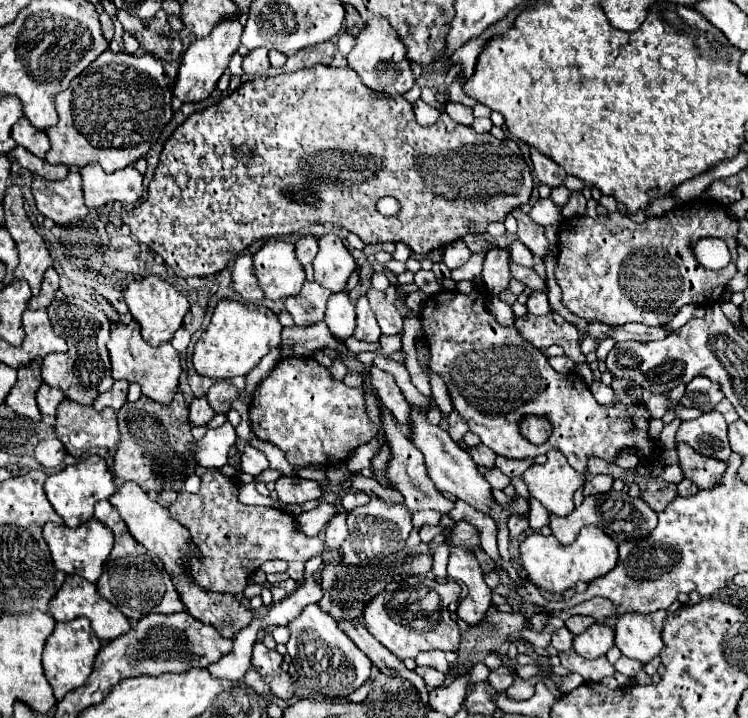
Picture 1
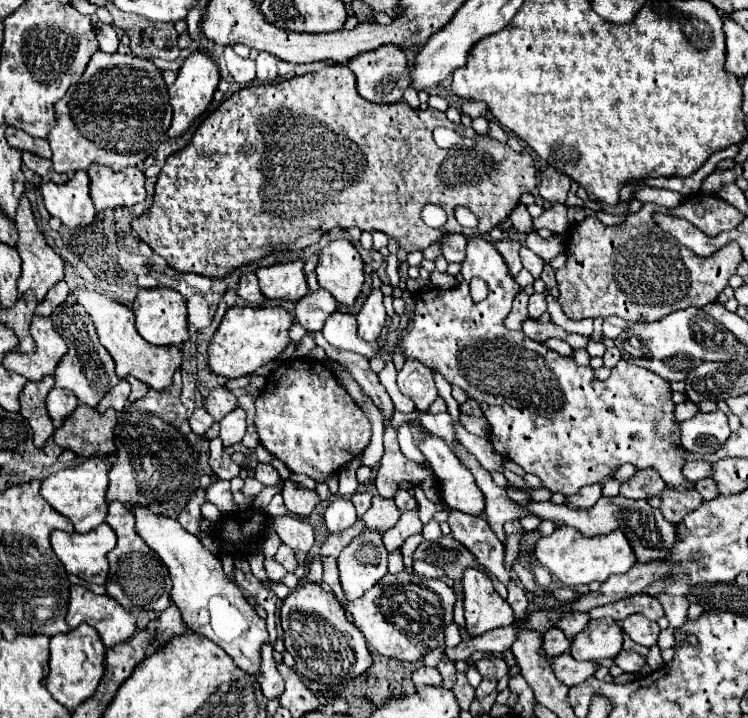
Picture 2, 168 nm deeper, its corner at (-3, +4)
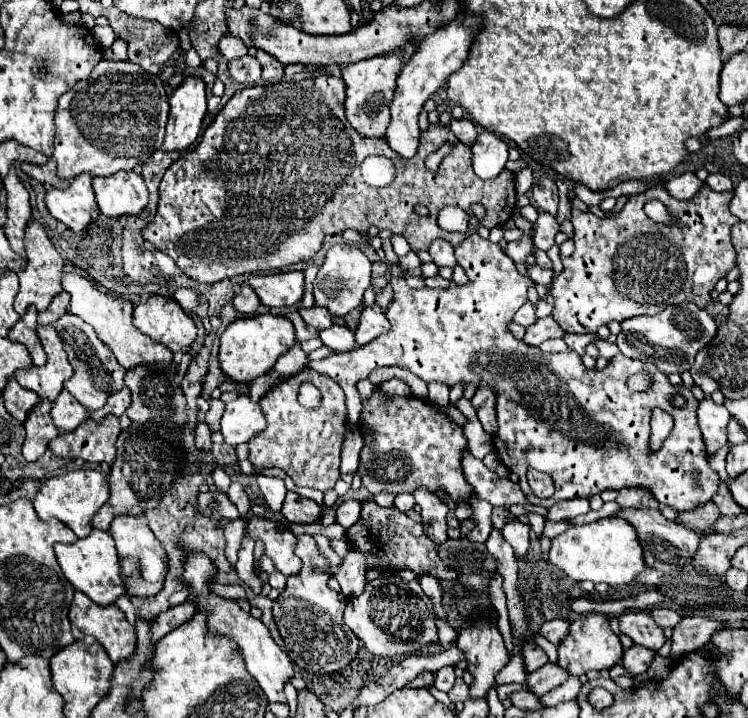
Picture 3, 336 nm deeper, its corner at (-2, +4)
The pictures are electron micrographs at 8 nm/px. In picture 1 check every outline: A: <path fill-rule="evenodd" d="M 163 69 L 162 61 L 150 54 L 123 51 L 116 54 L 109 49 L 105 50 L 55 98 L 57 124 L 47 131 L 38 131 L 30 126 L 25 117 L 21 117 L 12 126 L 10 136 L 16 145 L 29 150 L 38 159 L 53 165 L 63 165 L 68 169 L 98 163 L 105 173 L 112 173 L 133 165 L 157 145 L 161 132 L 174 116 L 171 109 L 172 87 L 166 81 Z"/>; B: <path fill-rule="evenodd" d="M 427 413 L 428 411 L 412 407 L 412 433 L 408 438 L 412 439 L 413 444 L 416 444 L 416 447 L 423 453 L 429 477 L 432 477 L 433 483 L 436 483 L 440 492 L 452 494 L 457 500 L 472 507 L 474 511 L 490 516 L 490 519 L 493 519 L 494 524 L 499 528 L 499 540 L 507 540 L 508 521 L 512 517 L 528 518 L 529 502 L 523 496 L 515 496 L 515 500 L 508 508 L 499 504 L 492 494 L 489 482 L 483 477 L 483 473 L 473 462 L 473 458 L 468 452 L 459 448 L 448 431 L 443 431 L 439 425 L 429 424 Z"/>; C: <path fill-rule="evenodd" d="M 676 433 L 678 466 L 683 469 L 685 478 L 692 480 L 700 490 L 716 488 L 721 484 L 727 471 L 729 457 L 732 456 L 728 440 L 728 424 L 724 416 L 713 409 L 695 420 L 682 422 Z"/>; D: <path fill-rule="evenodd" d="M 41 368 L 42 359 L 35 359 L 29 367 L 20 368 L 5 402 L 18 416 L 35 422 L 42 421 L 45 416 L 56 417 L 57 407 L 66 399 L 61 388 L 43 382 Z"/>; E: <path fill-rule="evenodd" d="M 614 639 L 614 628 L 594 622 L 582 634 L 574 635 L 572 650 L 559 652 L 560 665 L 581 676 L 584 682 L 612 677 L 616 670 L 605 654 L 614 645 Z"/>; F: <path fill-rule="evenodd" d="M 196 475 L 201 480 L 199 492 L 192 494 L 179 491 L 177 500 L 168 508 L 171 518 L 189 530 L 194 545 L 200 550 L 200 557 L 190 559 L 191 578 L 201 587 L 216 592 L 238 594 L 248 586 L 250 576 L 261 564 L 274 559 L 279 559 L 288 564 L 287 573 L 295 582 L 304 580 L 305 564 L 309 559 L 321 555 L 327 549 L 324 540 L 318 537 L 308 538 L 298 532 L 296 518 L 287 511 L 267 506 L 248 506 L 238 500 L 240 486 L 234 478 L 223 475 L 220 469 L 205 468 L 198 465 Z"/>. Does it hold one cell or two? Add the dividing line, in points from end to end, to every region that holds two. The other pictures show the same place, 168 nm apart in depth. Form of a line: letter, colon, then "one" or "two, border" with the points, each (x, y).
A: two, border (46, 131), (50, 146), (45, 155), (46, 159)
B: one
C: two, border (677, 444), (686, 443), (703, 455), (727, 462)
D: two, border (44, 383), (38, 388), (35, 395), (35, 401), (42, 416)
E: two, border (572, 648), (583, 658), (604, 657)
F: one

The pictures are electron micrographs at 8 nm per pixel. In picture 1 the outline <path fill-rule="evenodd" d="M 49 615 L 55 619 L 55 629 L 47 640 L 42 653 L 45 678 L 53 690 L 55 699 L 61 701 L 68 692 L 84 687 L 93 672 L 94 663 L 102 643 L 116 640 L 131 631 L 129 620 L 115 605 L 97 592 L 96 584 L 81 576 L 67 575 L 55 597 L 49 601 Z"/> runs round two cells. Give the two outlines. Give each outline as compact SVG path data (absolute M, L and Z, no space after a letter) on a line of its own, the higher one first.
M67 575L67 579L58 589L55 597L49 601L49 615L53 616L56 622L70 622L80 617L88 618L93 628L94 635L102 643L109 643L116 640L118 636L127 634L131 631L129 620L115 605L105 600L99 592L97 592L96 584L84 580L81 576Z
M80 617L65 623L56 622L55 629L49 636L42 653L44 675L53 690L55 699L61 701L68 692L84 687L93 672L93 666L101 648L102 641L94 635L88 618Z

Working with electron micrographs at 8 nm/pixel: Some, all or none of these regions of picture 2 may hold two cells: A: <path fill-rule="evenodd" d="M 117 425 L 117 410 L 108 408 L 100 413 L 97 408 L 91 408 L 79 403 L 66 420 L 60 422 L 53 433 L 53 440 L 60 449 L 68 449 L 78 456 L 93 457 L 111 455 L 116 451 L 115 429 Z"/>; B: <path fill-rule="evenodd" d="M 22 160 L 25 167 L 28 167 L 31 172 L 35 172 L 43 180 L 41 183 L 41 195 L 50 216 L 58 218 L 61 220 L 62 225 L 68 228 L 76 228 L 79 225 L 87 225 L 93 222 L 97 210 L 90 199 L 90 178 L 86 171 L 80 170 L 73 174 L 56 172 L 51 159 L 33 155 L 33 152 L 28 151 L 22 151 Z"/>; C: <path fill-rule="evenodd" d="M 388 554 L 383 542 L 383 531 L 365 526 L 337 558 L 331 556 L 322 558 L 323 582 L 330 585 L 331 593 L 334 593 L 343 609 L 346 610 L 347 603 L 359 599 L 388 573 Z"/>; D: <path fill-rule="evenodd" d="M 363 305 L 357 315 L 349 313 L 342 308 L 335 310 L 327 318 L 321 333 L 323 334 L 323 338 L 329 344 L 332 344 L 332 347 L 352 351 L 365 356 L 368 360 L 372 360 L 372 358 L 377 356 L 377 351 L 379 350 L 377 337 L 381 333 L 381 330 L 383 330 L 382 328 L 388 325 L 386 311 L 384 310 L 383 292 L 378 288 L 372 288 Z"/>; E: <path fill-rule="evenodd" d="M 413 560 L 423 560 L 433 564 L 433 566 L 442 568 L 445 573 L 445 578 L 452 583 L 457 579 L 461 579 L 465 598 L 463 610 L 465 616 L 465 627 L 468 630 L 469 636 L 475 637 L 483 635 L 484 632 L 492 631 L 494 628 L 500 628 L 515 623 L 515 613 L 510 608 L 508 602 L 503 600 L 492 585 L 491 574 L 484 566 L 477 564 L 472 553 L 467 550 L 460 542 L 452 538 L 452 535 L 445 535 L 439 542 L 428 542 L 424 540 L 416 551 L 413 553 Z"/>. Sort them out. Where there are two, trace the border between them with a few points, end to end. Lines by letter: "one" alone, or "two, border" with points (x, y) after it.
A: one
B: two, border (70, 174), (64, 183), (55, 183), (49, 180), (43, 181)
C: two, border (337, 558), (336, 565), (340, 587), (344, 592), (344, 596), (349, 601)
D: two, border (355, 315), (356, 333), (376, 346)
E: two, border (487, 573), (478, 567), (469, 566), (462, 573), (461, 579)

